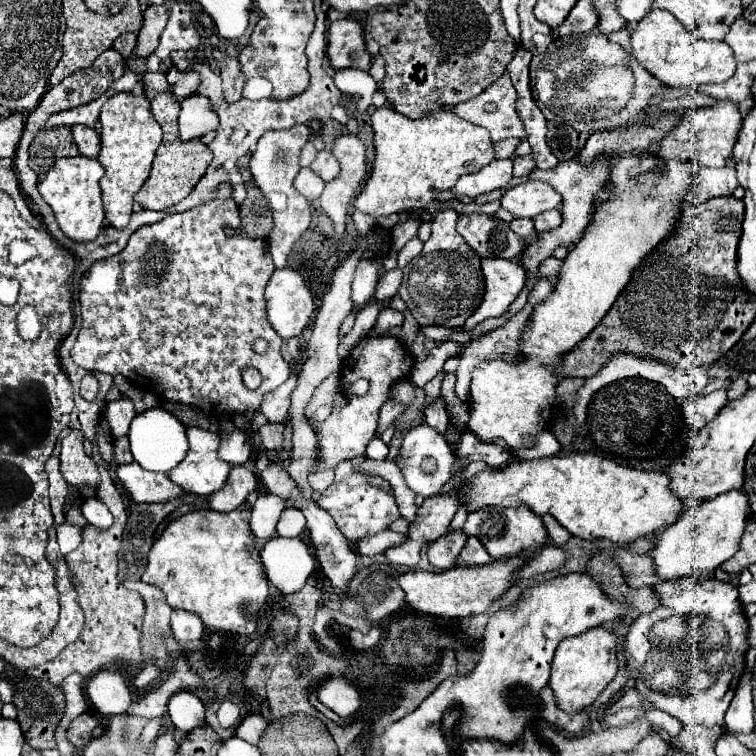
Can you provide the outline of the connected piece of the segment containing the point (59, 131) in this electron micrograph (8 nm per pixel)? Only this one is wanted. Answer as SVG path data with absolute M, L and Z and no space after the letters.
M67 126L41 130L29 146L29 166L43 178L59 158L75 154L79 154L79 148Z

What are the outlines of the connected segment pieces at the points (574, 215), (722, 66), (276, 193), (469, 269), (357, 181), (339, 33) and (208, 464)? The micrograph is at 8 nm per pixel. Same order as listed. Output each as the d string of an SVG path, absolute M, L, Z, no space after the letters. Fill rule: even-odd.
M601 154L599 158L595 158L591 164L581 164L579 158L573 158L573 160L567 160L567 162L559 162L559 166L555 168L549 168L549 170L533 170L531 176L535 176L537 180L545 180L549 182L561 196L563 196L563 224L551 232L545 232L536 243L528 245L523 251L522 265L528 273L526 284L518 297L510 305L506 314L501 317L488 318L479 323L471 332L472 340L497 329L510 320L517 312L519 312L527 302L529 292L532 290L535 282L539 279L539 264L553 254L553 250L557 246L573 246L581 240L589 220L591 220L591 214L593 214L593 196L609 182L609 168L611 168L611 158L607 154Z
M653 10L649 12L631 36L631 50L637 62L653 74L661 84L671 88L699 88L701 84L719 84L733 76L735 56L727 42L711 42L699 36L691 36L671 12Z
M295 124L287 130L271 130L261 136L257 142L257 148L251 156L249 168L253 174L255 186L263 192L265 208L273 212L273 232L269 234L269 252L273 258L275 268L283 268L287 264L287 256L293 248L293 244L299 240L299 236L309 228L311 224L311 206L309 202L295 190L293 178L299 172L299 152L303 144L309 140L309 128L305 124Z
M455 210L439 212L433 218L433 232L425 242L423 252L403 268L399 296L421 326L447 326L461 330L465 320L483 300L485 284L481 276L481 260L457 232L457 218L459 214Z
M343 134L335 140L331 152L341 164L341 174L325 186L319 206L333 220L335 233L343 236L351 200L367 176L365 144L355 134Z
M351 18L331 22L327 54L335 70L343 70L343 68L369 70L371 56L365 48L361 24Z
M187 428L189 452L185 460L169 472L169 478L185 492L195 496L211 496L223 488L231 466L217 456L219 434L203 428Z

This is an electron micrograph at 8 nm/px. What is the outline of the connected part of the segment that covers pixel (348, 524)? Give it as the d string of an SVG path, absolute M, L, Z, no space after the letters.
M339 462L333 470L333 484L315 502L335 518L339 530L351 544L357 544L359 540L373 536L381 530L387 530L399 518L393 488L387 480L383 480L381 476L365 474L363 470L357 470L351 462Z

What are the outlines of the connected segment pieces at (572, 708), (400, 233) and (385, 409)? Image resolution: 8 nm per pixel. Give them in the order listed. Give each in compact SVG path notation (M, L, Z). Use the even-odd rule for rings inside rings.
M591 628L579 636L571 636L559 642L551 664L549 686L553 690L555 702L565 712L581 712L591 708L599 694L617 674L617 638L605 628Z
M420 217L411 218L404 223L397 223L392 230L392 250L400 250L410 239L415 237L418 234L418 228L420 224Z
M388 399L379 412L378 427L375 435L380 437L406 409L407 406L397 404Z

